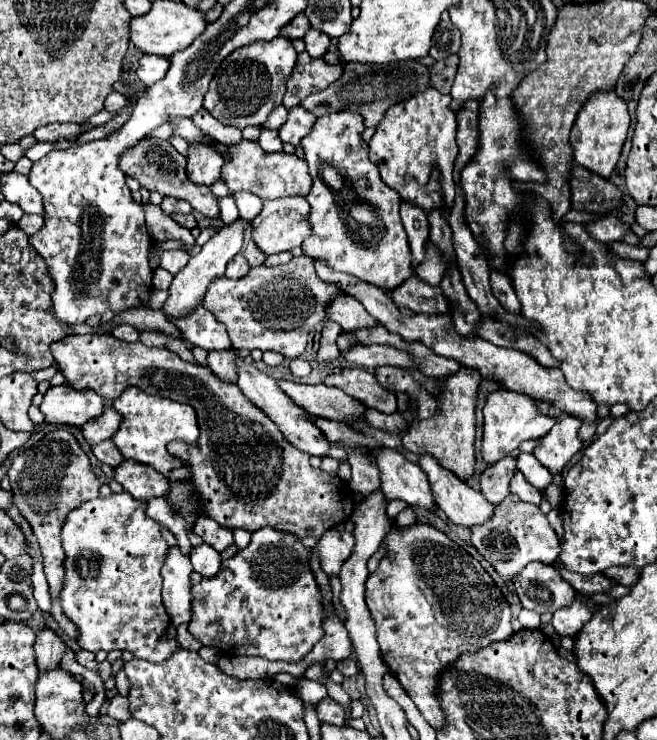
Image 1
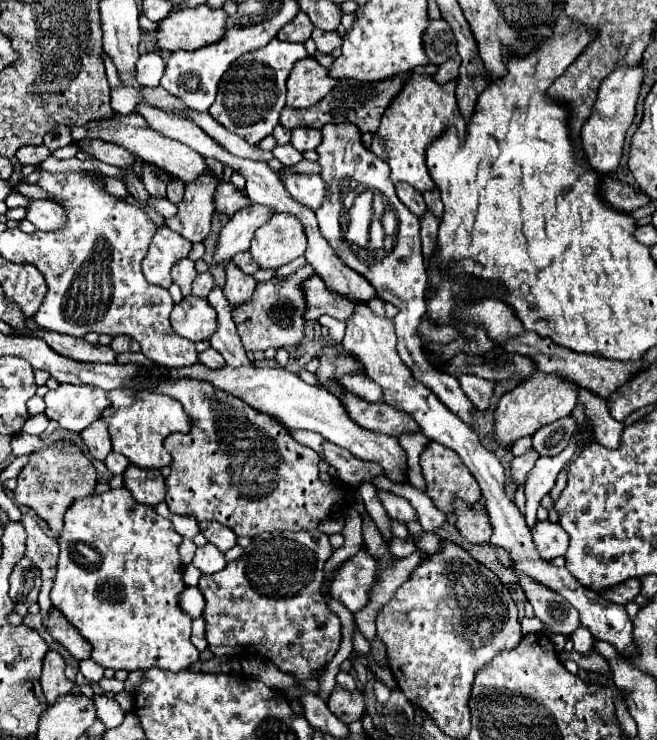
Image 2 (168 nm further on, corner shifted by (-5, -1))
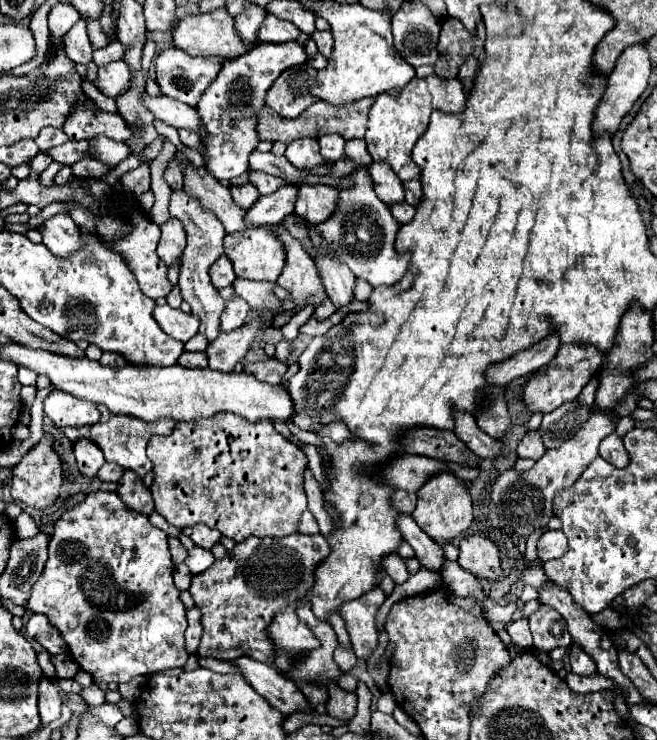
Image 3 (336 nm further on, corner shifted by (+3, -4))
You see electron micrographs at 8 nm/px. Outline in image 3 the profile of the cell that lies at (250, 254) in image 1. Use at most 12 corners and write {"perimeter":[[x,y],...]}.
{"perimeter":[[221,256],[209,268],[217,290],[231,286],[235,280],[229,258]]}

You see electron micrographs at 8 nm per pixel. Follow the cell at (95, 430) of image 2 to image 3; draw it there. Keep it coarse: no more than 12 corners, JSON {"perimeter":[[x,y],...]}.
{"perimeter":[[79,440],[75,448],[79,472],[95,478],[105,464],[97,444]]}

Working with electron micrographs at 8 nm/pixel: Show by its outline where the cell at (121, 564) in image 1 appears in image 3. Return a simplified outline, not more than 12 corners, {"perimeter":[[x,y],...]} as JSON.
{"perimeter":[[115,492],[53,528],[25,612],[95,684],[183,668],[167,534]]}

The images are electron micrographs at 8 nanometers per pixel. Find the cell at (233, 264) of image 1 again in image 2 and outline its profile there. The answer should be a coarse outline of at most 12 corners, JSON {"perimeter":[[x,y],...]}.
{"perimeter":[[233,261],[225,267],[223,293],[231,305],[249,301],[253,275]]}

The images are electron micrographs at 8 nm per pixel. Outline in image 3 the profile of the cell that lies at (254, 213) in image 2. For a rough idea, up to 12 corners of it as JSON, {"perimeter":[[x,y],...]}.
{"perimeter":[[299,186],[261,196],[247,218],[279,224],[295,212]]}

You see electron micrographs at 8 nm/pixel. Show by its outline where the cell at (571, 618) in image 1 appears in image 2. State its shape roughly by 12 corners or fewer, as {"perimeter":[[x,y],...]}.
{"perimeter":[[587,627],[571,633],[575,651],[587,655],[595,637]]}

